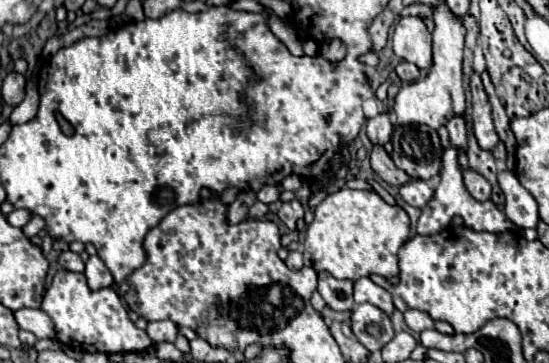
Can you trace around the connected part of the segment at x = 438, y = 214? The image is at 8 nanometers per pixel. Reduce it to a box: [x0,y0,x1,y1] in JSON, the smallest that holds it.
[416,145,518,235]

